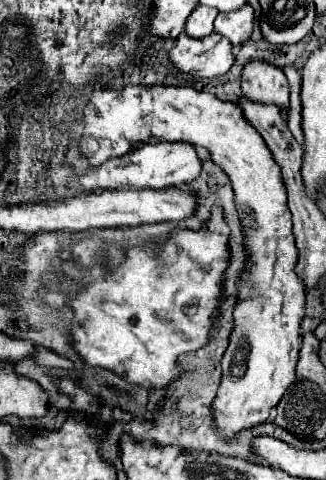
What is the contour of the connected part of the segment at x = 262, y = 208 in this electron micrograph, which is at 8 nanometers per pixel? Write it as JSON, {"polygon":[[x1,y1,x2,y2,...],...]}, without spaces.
{"polygon":[[93,83,91,97,85,105,83,121,85,129,83,139,79,141,79,149,91,165,101,165,101,161,107,161,109,157,121,157,129,153,129,149,135,143,147,143,153,135,159,141,181,141,205,147,211,153,211,159,229,175,235,191,235,205,239,209,247,233,249,265,239,281,239,301,233,313,235,327,231,333,229,347,221,361,223,379,217,397,211,405,213,423,225,439,233,439,239,431,265,423,269,419,271,409,281,401,287,387,295,381,295,365,301,349,299,325,305,315,305,289,303,281,299,281,299,277,295,275,297,247,291,233,291,211,287,209,287,191,281,179,279,165,273,161,263,137,259,137,259,133,245,121,239,105,231,101,221,101,215,95,197,91,193,87,127,85,123,89,115,89]]}

